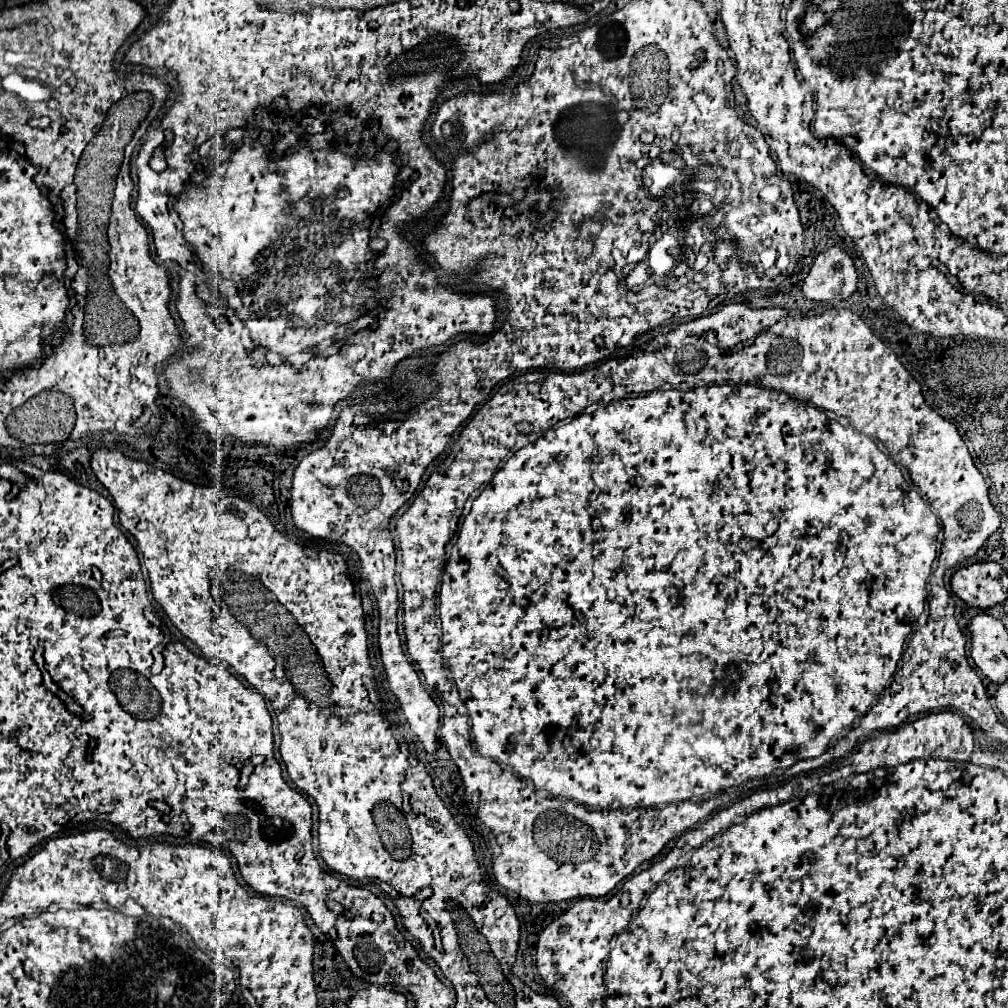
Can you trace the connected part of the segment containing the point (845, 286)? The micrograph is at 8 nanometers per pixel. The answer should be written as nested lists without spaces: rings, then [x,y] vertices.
[[[839,246],[821,252],[803,282],[805,298],[815,302],[847,300],[855,290],[857,270],[853,258]]]

